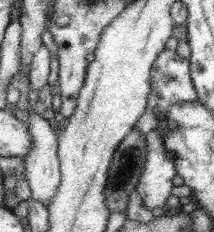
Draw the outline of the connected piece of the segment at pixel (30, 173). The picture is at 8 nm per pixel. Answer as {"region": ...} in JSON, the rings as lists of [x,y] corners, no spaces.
{"region":[[[30,109],[26,112],[28,112],[29,118],[24,123],[28,124],[28,131],[32,135],[33,149],[24,159],[25,179],[32,191],[32,200],[48,207],[48,202],[56,196],[62,182],[62,167],[58,156],[59,132],[40,114]]]}

